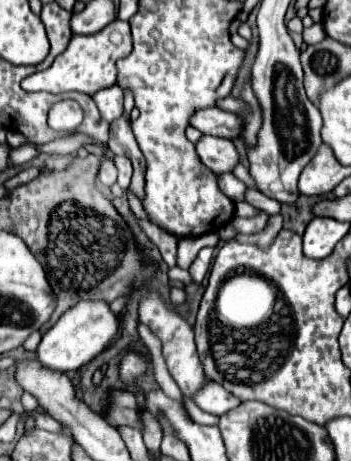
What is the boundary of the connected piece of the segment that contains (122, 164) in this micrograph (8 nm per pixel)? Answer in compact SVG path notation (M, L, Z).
M115 156L115 166L117 166L117 170L119 170L119 180L117 180L117 184L119 184L121 188L127 188L127 186L129 186L129 180L131 180L131 172L133 172L131 160L127 160L127 156Z

